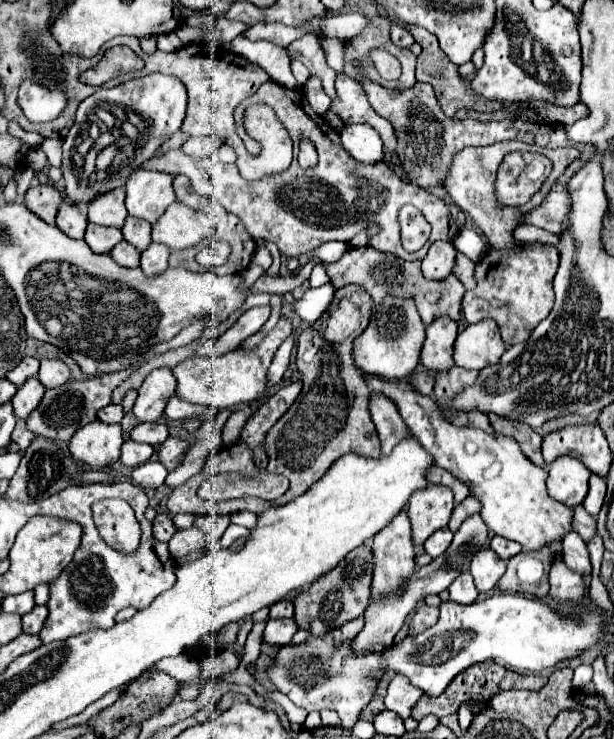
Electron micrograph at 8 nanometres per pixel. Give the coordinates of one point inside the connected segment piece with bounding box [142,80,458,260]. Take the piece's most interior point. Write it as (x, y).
(299, 212)

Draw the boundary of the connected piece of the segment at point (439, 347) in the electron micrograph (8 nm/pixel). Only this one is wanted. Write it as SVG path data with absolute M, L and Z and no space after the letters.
M436 318L426 328L426 342L422 346L422 364L430 372L444 372L454 366L454 340L458 334L456 322L450 318Z

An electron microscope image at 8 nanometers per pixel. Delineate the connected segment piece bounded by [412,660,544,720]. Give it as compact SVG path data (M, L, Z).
M486 660L486 662L482 662L482 664L470 666L464 674L458 674L458 676L452 680L450 688L446 688L446 692L442 692L440 696L432 698L432 696L426 696L426 694L424 694L424 696L416 702L416 706L412 708L412 716L414 716L416 720L422 720L426 714L432 712L432 714L436 714L438 718L442 718L442 716L454 714L454 712L460 708L462 702L470 700L477 701L477 699L480 701L480 696L488 700L490 696L494 696L494 688L498 688L498 690L512 690L512 688L540 690L542 684L544 684L544 676L522 676L522 678L518 678L518 674L514 674L512 670L506 670L504 666L500 666L500 664L492 662L492 660Z

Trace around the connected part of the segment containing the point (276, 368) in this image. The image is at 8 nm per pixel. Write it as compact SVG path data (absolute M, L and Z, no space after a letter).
M294 336L286 338L284 344L278 348L278 352L274 354L274 360L268 368L268 382L270 384L278 384L282 380L282 374L286 372L288 368L288 362L290 362L290 352L292 352L292 346L294 346Z

